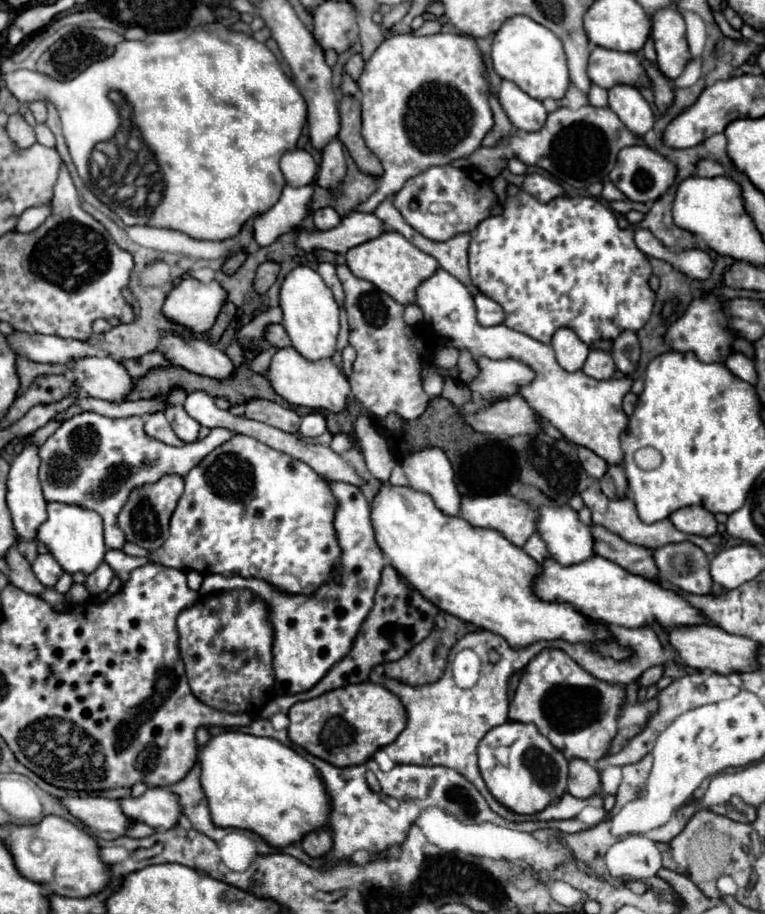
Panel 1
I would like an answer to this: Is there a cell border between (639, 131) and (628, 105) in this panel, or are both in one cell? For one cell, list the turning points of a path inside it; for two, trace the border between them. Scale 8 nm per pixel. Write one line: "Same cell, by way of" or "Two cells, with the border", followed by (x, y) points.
Same cell, by way of (630, 121)

